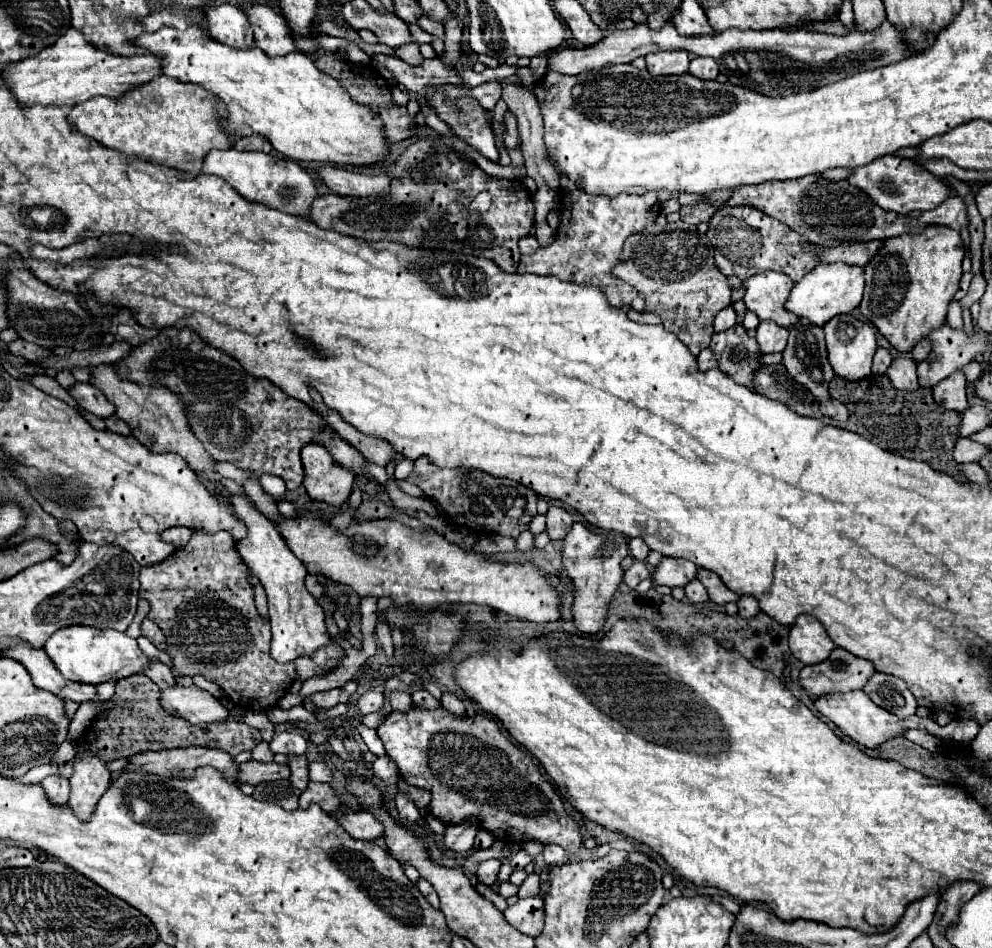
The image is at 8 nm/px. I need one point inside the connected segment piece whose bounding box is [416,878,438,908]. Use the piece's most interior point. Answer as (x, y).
(424, 886)

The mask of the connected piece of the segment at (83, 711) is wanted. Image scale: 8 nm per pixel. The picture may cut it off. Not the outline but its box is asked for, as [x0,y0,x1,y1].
[68,701,96,742]

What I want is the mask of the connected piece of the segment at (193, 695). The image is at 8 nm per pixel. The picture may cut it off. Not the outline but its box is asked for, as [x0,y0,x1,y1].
[160,684,228,724]

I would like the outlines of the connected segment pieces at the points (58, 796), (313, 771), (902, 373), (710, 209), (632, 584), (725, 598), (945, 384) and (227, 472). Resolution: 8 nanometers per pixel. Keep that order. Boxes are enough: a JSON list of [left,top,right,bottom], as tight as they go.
[[42,774,68,804],[310,762,332,782],[886,356,918,390],[680,202,716,224],[622,560,650,588],[698,568,740,604],[932,370,968,412],[218,462,250,486]]

